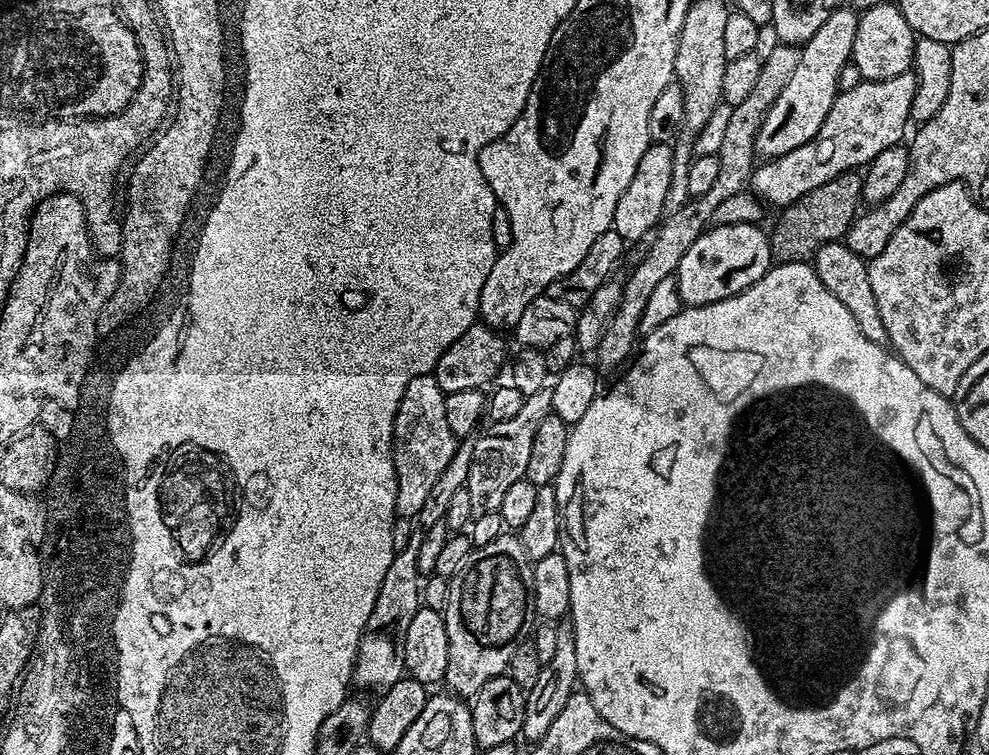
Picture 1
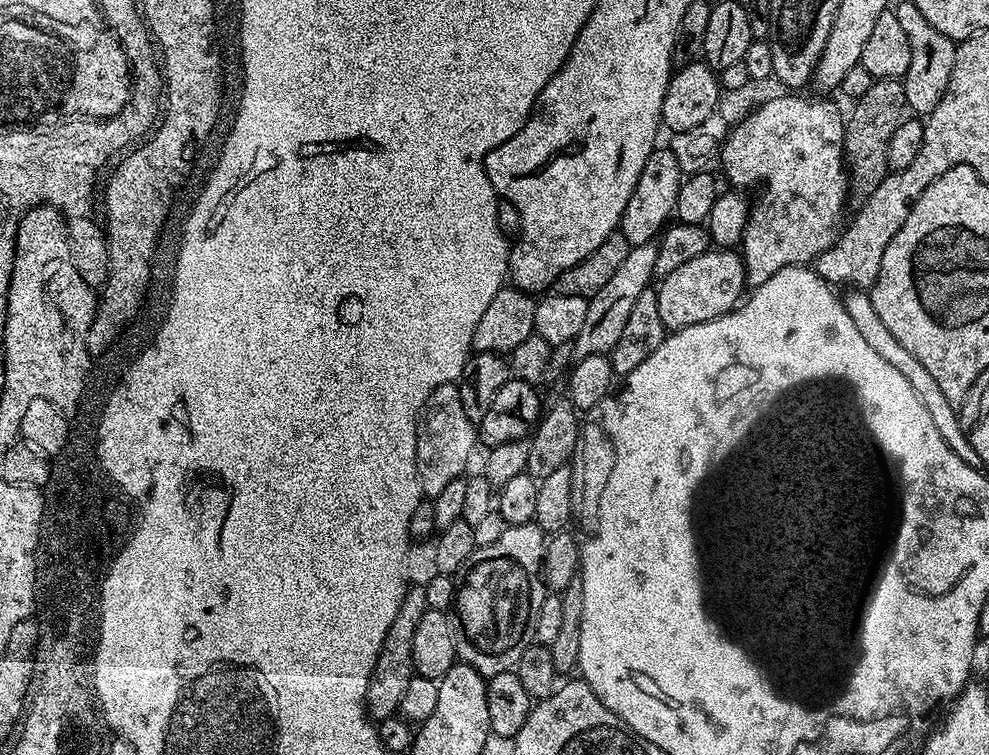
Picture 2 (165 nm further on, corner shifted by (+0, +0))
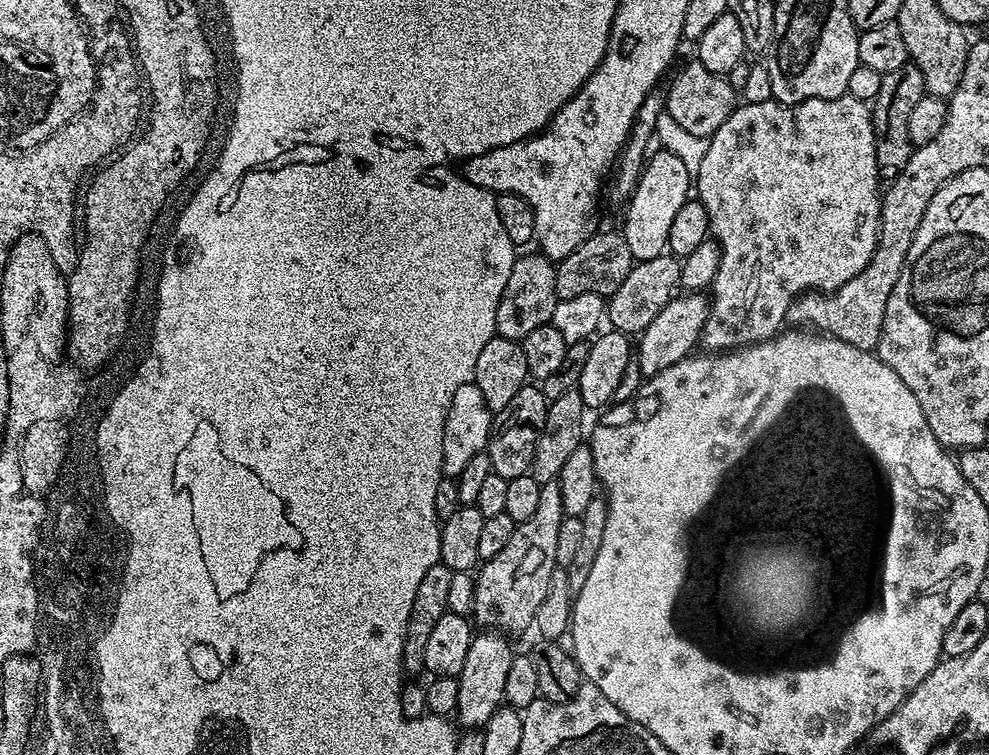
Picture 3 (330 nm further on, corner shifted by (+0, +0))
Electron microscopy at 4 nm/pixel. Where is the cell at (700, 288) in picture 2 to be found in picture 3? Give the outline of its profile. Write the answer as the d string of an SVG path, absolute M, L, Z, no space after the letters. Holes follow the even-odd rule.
M684 292L673 295L672 300L662 306L660 313L654 317L654 322L650 322L650 326L639 333L634 348L634 360L640 367L641 377L658 378L663 372L668 372L674 362L682 362L693 355L695 348L692 347L700 344L700 335L706 326L709 305L709 297L704 292Z

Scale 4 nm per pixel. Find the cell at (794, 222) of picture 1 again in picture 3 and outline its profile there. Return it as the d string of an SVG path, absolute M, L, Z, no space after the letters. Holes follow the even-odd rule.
M914 63L898 66L898 70L890 70L882 78L882 90L878 90L878 98L873 100L870 107L872 110L872 125L876 135L876 161L880 171L880 179L891 182L906 170L906 162L910 162L913 146L910 142L910 113L914 111L914 105L926 95L922 70Z

